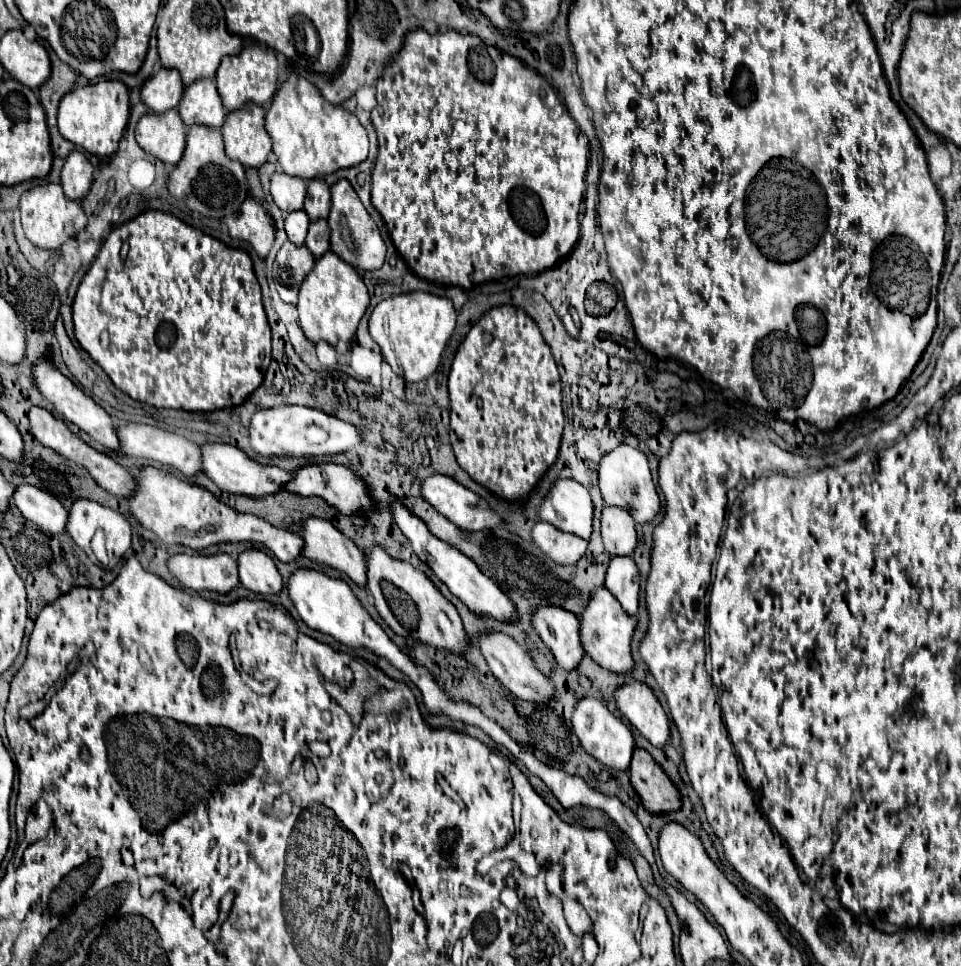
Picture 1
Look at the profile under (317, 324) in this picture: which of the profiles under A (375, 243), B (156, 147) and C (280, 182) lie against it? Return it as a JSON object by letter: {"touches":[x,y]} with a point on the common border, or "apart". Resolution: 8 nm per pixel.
{"A":{"touches":[354,268]},"B":"apart","C":"apart"}

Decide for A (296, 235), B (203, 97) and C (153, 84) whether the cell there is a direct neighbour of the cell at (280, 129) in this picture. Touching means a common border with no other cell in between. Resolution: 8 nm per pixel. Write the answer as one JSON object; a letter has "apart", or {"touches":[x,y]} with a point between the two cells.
{"A":"apart","B":"apart","C":"apart"}

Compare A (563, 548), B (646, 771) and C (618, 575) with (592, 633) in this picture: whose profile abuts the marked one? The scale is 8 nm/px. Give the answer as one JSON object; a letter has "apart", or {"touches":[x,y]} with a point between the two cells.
{"A":"apart","B":"apart","C":{"touches":[618,601]}}

